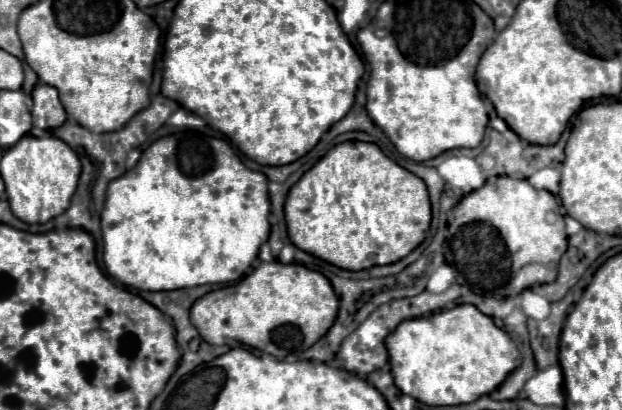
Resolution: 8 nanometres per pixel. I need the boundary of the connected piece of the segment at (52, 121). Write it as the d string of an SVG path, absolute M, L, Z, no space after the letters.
M38 83L36 89L32 91L34 107L32 107L32 117L34 125L40 129L56 129L66 121L66 111L58 99L58 91L50 85Z

